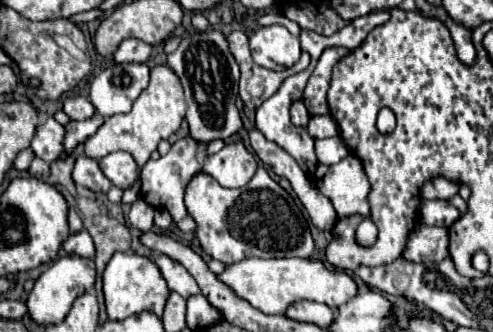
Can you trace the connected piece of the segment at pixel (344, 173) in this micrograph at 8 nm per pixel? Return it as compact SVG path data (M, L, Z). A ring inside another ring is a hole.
M354 154L324 168L324 174L318 178L318 190L334 204L338 218L368 214L370 182L364 174L362 162Z

